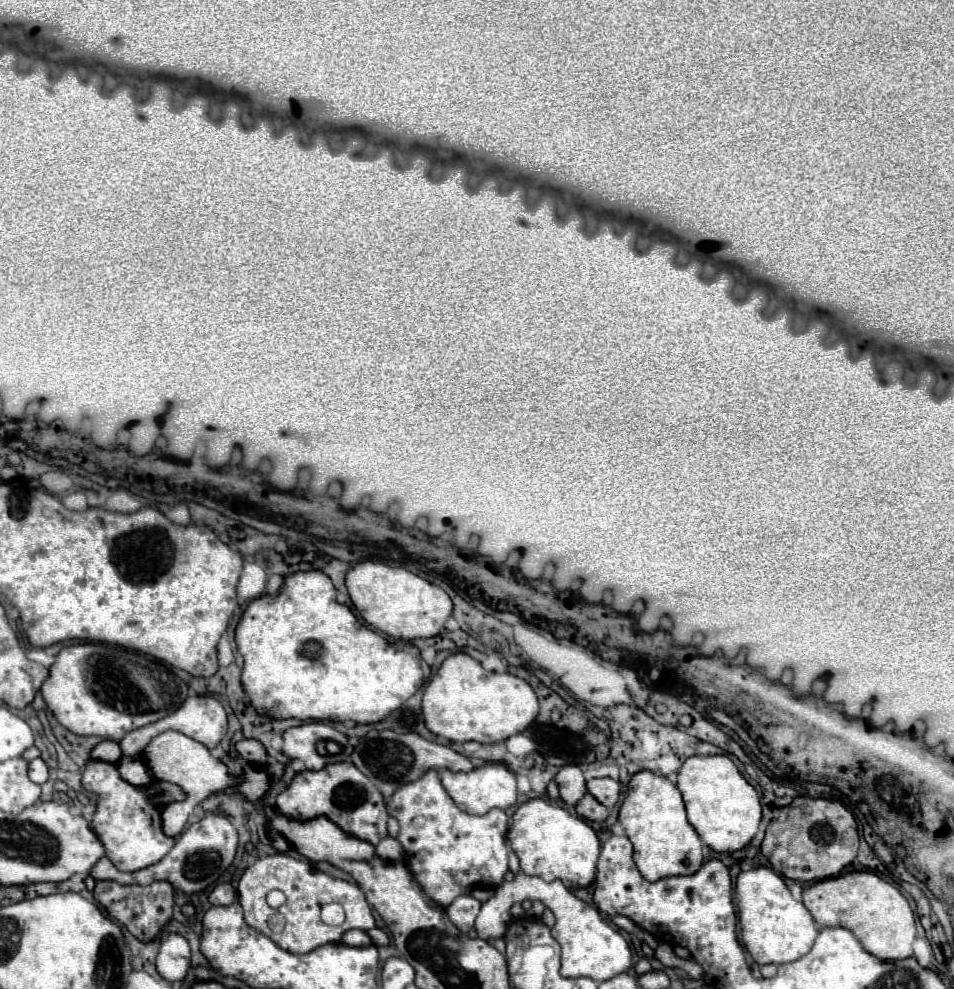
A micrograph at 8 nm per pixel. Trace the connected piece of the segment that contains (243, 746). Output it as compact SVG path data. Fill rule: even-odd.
M244 738L244 740L236 742L236 752L250 764L264 766L266 760L268 760L266 748L258 740L252 740L252 738Z

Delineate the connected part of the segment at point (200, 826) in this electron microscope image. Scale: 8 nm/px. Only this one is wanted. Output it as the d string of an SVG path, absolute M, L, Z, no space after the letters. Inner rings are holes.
M206 812L206 816L200 822L190 824L176 838L174 848L160 862L156 862L148 868L136 870L136 872L120 872L104 856L90 870L90 876L94 880L114 880L114 882L120 882L120 884L140 884L140 886L152 884L156 880L168 880L176 888L184 890L186 894L194 894L194 892L206 890L208 886L212 886L218 880L218 876L232 864L234 854L236 854L236 846L238 846L238 832L232 826L232 822L228 820L228 816L224 816L220 812Z

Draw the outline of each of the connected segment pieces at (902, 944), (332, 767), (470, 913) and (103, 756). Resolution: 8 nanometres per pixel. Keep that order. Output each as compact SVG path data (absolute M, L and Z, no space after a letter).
M848 872L848 874L836 876L836 878L814 882L808 888L804 888L802 902L820 926L826 926L826 928L840 926L840 928L850 930L860 940L864 950L868 950L870 954L874 954L880 960L902 960L902 958L912 956L912 942L916 938L914 912L912 912L908 900L902 896L902 892L894 884L878 878L872 872Z
M352 762L326 764L322 770L304 770L292 778L288 788L276 796L276 810L282 816L306 822L312 818L326 816L336 826L340 826L348 836L366 840L376 846L386 838L388 812L384 808L382 792L366 778Z
M460 896L446 908L446 914L460 932L468 934L468 930L474 926L478 910L480 910L480 902L476 898Z
M102 740L100 744L96 744L96 746L90 750L90 758L112 764L112 762L118 760L118 748L112 748L112 742L110 742L110 740Z

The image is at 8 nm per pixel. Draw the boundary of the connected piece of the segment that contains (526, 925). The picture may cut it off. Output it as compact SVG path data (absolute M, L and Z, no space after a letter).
M528 918L516 920L508 926L508 932L504 936L506 940L506 960L508 960L508 970L516 972L520 966L522 952L534 944L550 944L558 950L556 940L550 936L550 928L546 928L540 922L532 922Z

